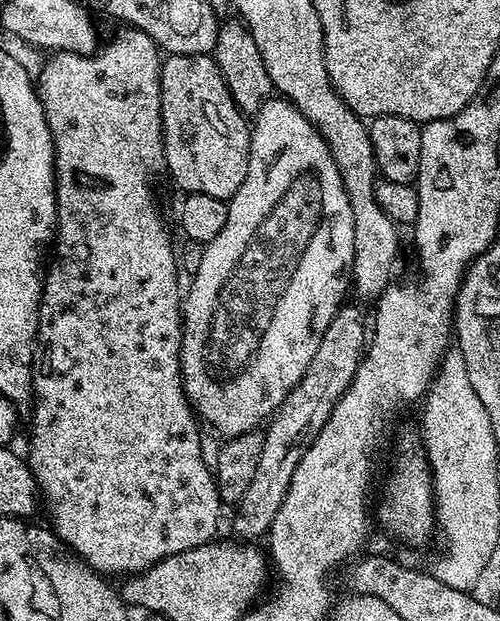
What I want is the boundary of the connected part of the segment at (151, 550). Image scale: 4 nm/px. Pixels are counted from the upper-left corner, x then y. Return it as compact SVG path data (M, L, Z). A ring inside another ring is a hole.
M130 27L120 28L120 33L108 43L104 44L94 55L80 55L78 53L60 53L56 52L43 65L39 77L37 73L37 92L39 94L39 102L43 108L43 114L47 120L47 126L51 132L51 138L55 144L55 207L57 210L57 224L53 230L53 246L55 245L55 262L51 265L51 270L46 270L45 276L42 278L43 297L39 301L39 332L35 334L35 359L31 371L31 392L33 394L33 412L31 417L31 446L25 452L25 460L27 466L30 467L31 473L35 477L35 482L39 484L42 504L45 506L45 513L51 516L49 522L50 528L56 537L68 550L72 549L74 556L78 560L84 561L86 565L91 566L96 573L100 575L108 575L107 573L123 573L122 575L138 575L141 571L145 571L149 567L153 567L161 559L165 559L169 555L177 555L181 551L189 551L198 545L206 545L208 541L216 536L217 517L221 508L219 499L219 489L215 485L214 472L210 471L205 465L201 457L201 443L199 442L199 433L201 430L200 422L197 420L197 414L191 407L190 401L187 399L187 393L183 390L183 372L181 371L181 363L179 356L181 355L181 347L183 346L183 314L181 312L181 285L179 289L179 280L181 274L177 264L177 253L171 249L171 237L167 234L167 229L163 226L163 217L159 214L159 205L155 202L155 193L151 190L151 181L147 178L147 165L164 164L163 160L163 123L161 121L161 83L159 82L159 70L161 68L161 50L155 44L153 39L149 39L149 35L145 35L140 29Z

